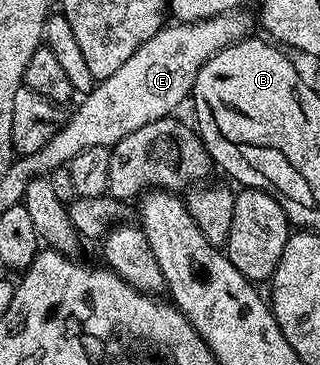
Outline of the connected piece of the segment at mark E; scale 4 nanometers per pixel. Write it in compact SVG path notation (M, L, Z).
M203 18L199 23L193 24L165 25L154 37L142 43L134 52L134 56L130 56L130 60L126 60L126 64L122 64L122 68L118 68L118 72L97 81L95 86L83 95L84 103L77 108L76 115L68 123L65 121L59 127L56 140L50 147L51 153L68 156L76 154L86 146L111 148L123 140L125 134L134 132L145 126L146 123L155 122L161 116L167 115L164 114L167 110L174 109L183 98L185 101L191 95L198 68L205 59L221 46L228 46L229 43L245 37L249 30L250 26L247 22L213 22L211 18Z

